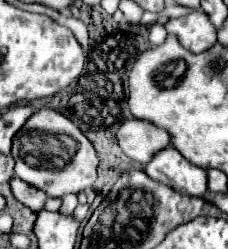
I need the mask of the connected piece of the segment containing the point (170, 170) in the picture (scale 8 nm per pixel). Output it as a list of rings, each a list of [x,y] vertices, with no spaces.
[[[174,147],[156,153],[144,171],[154,181],[176,189],[176,193],[192,197],[204,197],[206,193],[206,171],[186,161]]]

